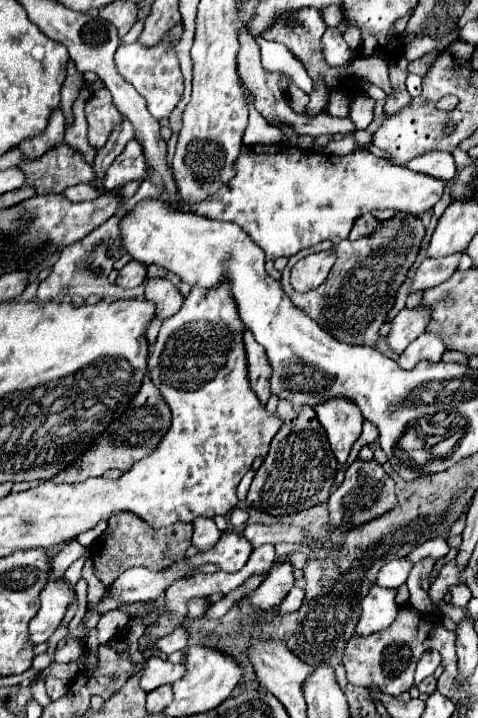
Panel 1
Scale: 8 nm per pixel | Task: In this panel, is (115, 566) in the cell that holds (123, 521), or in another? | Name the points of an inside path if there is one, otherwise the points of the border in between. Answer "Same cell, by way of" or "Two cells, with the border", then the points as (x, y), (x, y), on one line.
Same cell, by way of (116, 544)

